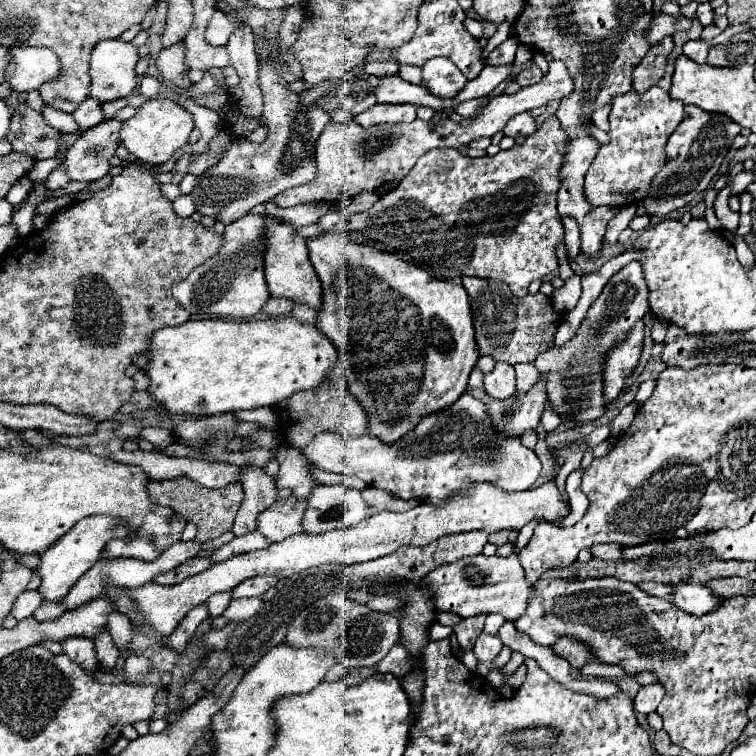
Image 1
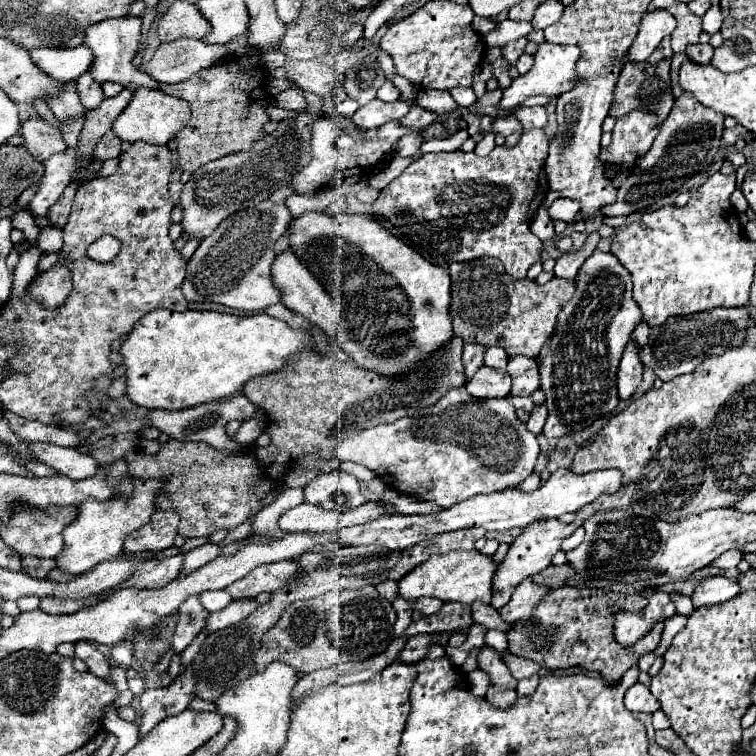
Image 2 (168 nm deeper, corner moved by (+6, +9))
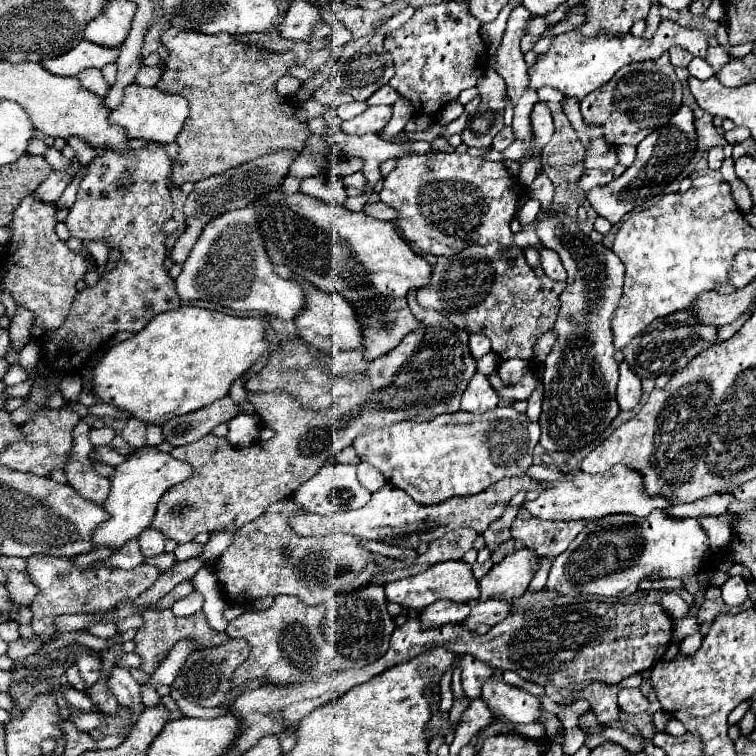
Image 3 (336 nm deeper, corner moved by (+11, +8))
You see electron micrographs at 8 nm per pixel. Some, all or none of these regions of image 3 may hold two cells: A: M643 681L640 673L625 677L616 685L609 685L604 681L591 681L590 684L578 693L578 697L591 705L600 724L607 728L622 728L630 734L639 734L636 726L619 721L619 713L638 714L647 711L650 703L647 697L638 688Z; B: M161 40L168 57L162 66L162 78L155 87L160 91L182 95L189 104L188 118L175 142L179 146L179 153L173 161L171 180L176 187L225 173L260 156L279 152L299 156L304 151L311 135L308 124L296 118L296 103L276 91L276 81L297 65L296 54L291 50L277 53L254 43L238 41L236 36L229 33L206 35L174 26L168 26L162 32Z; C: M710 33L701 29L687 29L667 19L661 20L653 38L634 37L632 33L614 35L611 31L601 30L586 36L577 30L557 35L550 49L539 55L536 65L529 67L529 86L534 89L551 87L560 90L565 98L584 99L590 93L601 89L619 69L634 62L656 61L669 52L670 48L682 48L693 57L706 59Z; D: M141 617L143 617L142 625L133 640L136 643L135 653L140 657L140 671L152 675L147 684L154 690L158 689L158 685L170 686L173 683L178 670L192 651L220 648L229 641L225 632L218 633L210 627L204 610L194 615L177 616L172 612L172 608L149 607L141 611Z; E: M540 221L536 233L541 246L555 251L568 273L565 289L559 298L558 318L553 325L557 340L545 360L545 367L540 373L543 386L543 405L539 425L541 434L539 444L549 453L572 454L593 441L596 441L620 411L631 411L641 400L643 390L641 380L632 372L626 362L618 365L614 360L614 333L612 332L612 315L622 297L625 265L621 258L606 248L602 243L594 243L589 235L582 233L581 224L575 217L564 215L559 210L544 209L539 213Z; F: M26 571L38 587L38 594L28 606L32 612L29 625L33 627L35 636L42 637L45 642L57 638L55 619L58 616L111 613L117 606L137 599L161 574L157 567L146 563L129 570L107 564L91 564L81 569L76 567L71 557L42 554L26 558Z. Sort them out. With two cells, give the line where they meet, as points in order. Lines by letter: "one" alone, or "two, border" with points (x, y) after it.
A: two, border (637, 688), (623, 687), (617, 692), (617, 706), (621, 710)
B: one
C: one
D: two, border (195, 649), (188, 638), (181, 639), (169, 651), (152, 675)
E: two, border (619, 365), (616, 402), (621, 410)
F: one

